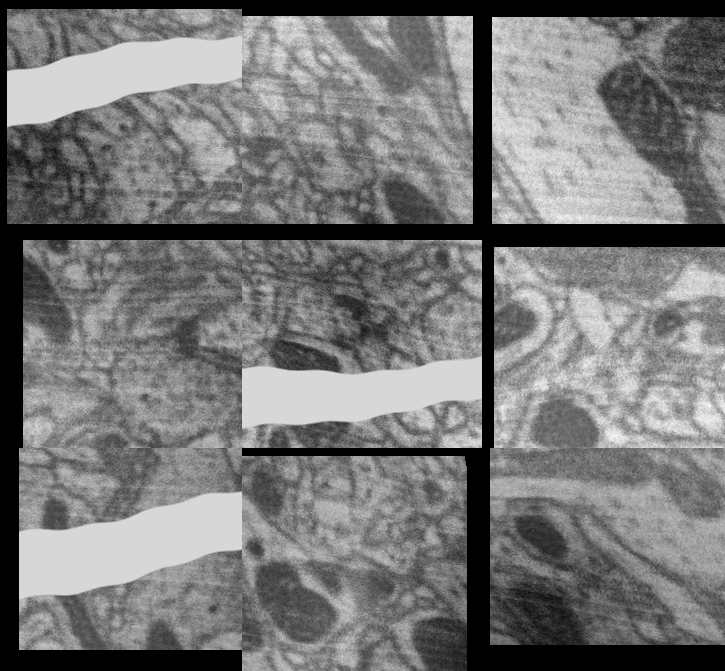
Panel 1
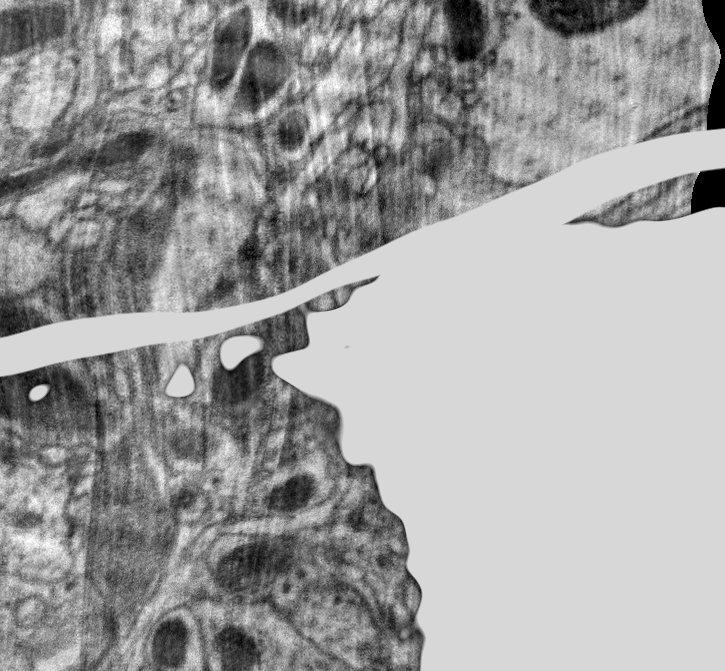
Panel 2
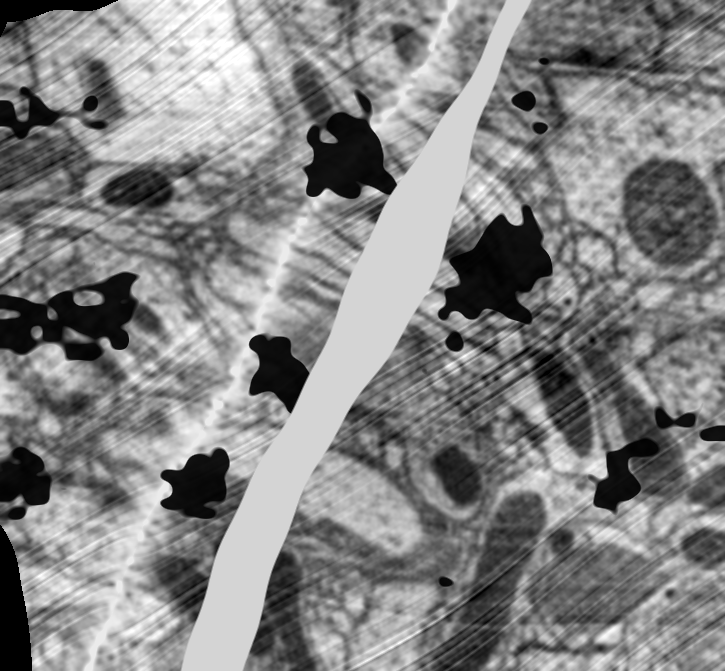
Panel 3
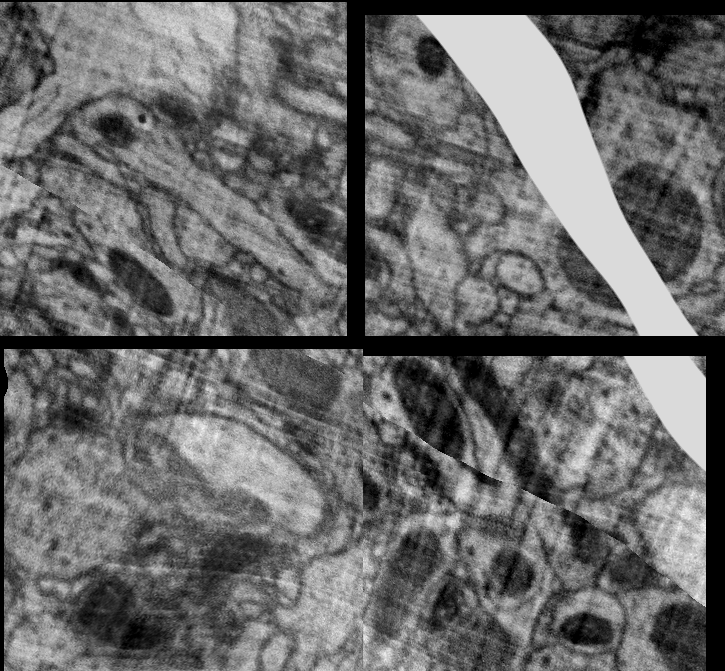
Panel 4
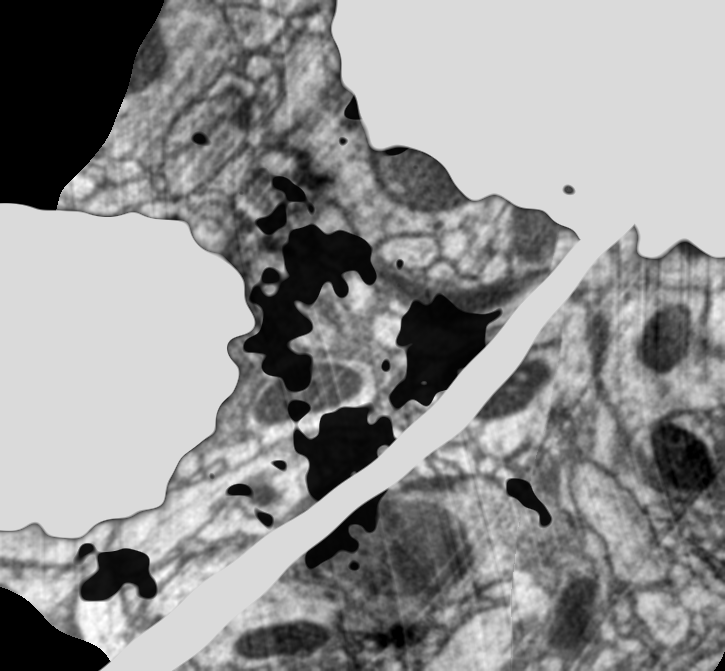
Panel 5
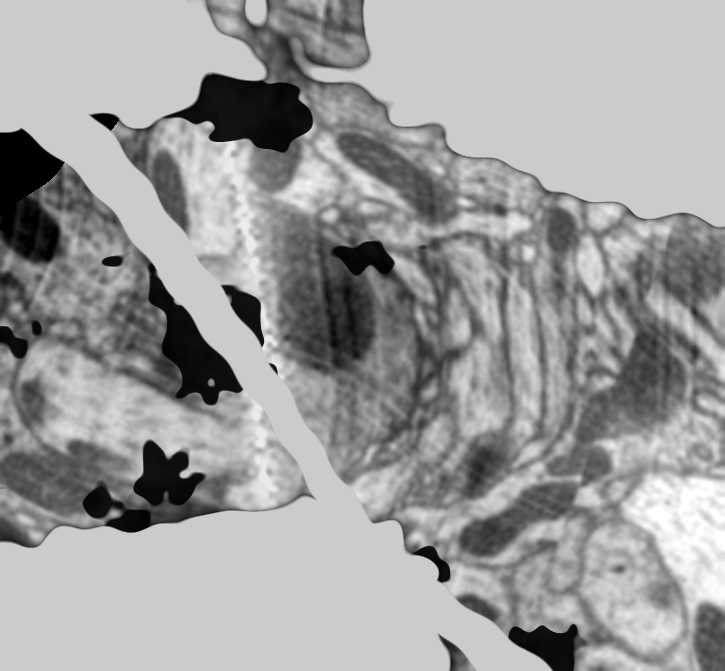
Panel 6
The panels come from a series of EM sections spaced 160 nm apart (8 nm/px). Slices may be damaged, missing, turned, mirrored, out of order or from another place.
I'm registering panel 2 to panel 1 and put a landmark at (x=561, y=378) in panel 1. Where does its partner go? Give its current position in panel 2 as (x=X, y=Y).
(x=231, y=599)

